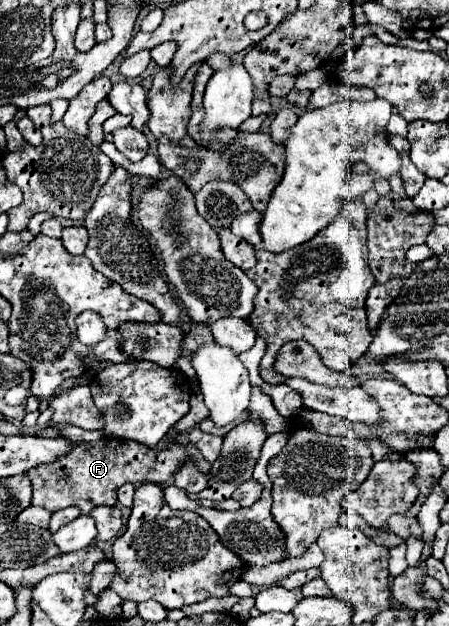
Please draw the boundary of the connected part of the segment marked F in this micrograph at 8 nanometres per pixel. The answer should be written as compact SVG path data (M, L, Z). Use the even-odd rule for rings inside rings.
M103 437L99 441L73 445L73 451L67 457L61 457L55 463L41 465L31 469L27 477L33 483L33 499L31 505L45 507L47 511L59 511L69 505L81 509L81 513L89 513L97 505L115 505L117 503L117 489L123 483L133 483L135 487L143 483L167 483L181 463L191 457L201 471L209 471L211 463L201 457L201 451L195 445L181 447L179 443L171 443L169 449L157 451L147 449L137 441L125 441L117 437Z

